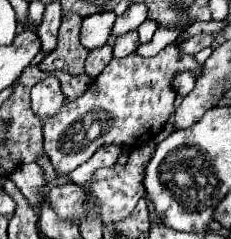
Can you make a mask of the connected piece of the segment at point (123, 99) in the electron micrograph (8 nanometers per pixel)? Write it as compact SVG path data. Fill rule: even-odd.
M169 44L153 58L141 58L139 54L131 54L127 58L113 58L105 70L93 80L87 92L73 102L65 102L61 94L59 80L55 76L43 78L31 90L31 106L33 112L45 120L43 124L43 152L49 156L51 164L59 174L69 174L83 162L87 162L97 148L103 144L119 144L119 146L141 146L153 136L157 136L167 118L173 114L175 106L175 88L173 78L191 68L193 76L197 76L203 66L195 60L195 56L183 54L177 44ZM93 120L101 124L99 138L93 140Z

